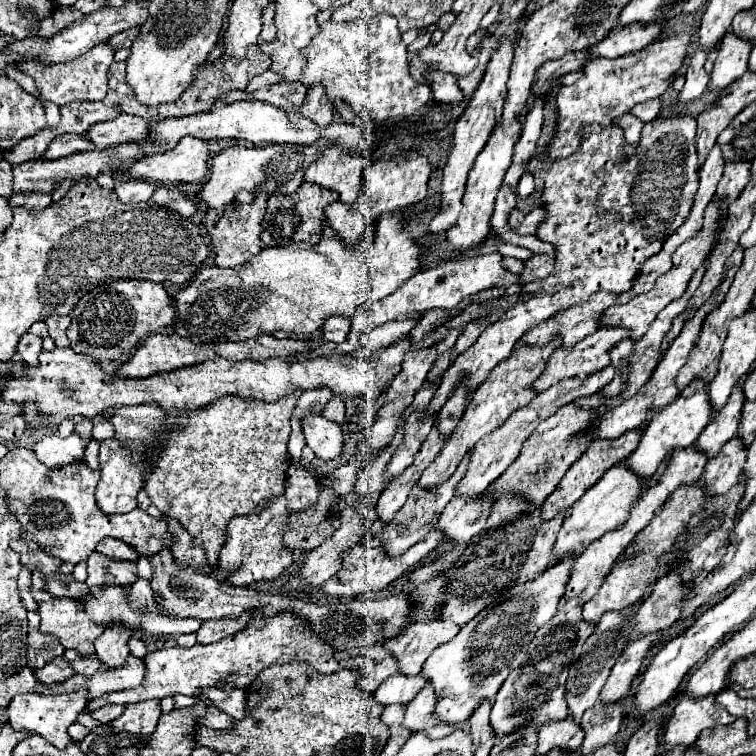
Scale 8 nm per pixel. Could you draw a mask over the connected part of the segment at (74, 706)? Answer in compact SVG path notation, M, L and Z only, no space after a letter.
M78 689L74 693L66 695L40 695L40 693L28 693L28 695L16 695L8 705L10 725L12 727L32 727L32 731L44 735L54 747L66 747L72 743L72 737L68 735L68 727L76 721L78 713L86 709L86 691Z

